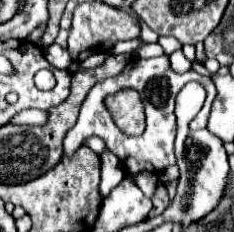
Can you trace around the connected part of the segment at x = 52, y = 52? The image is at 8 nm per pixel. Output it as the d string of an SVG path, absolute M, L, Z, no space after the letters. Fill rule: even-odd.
M58 43L50 45L44 55L46 55L46 59L48 59L54 67L58 67L58 69L66 69L66 59L70 59L70 55L66 53L66 49L60 47Z

